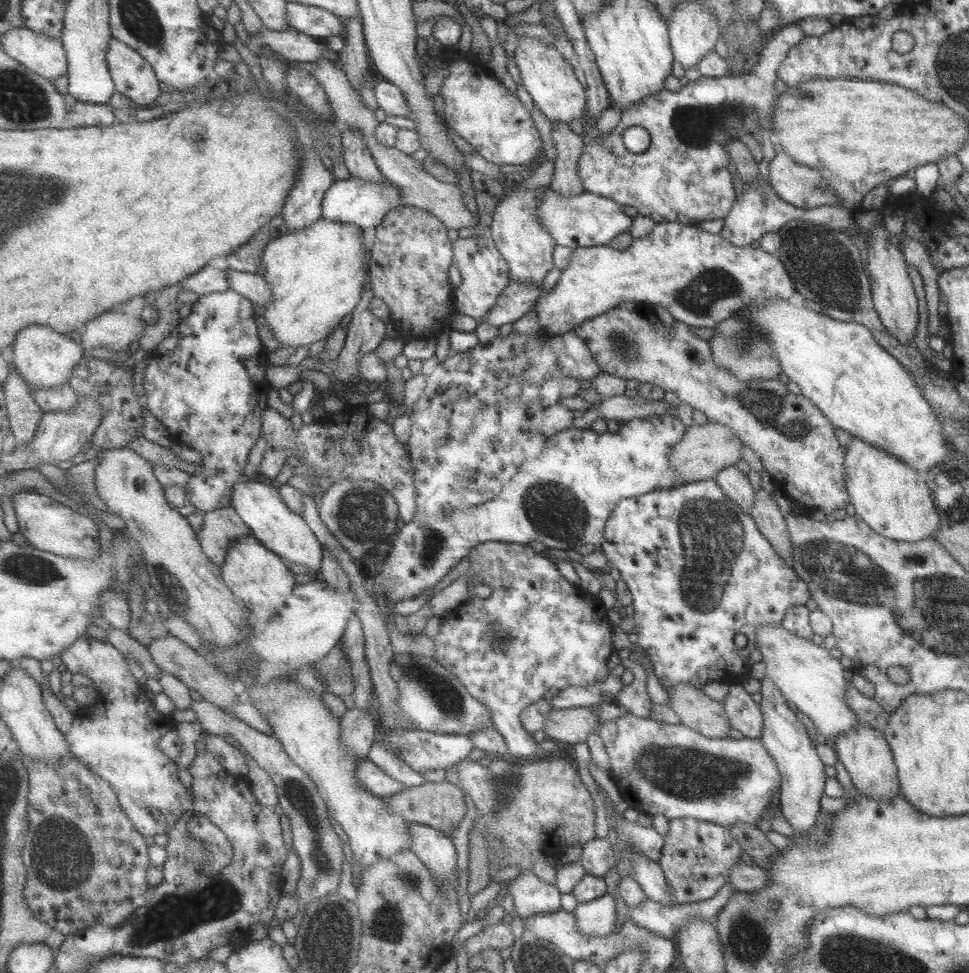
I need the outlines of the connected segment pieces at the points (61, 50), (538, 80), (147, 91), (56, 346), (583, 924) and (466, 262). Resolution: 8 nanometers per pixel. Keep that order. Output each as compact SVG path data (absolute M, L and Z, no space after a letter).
M25 27L1 35L9 56L49 81L68 74L68 52L59 37L43 35Z
M521 37L515 50L515 62L521 74L522 84L533 99L533 104L545 114L552 125L571 123L575 118L583 118L586 90L577 81L575 68L553 44L545 44L539 37Z
M113 37L109 45L108 64L112 70L116 90L121 92L129 103L145 106L155 102L161 96L161 81L157 77L156 69L136 48L131 48Z
M33 324L25 328L17 336L16 343L12 345L14 354L13 365L29 383L29 389L35 394L35 389L53 389L72 379L73 372L83 360L83 346L72 340L68 334L56 332L49 326Z
M609 893L589 902L579 902L576 912L579 931L585 936L607 936L615 926L615 900Z
M491 235L458 237L454 241L454 248L456 250L454 262L462 275L462 283L454 292L457 312L469 316L473 323L481 323L496 307L501 294L509 286L512 280L511 268Z

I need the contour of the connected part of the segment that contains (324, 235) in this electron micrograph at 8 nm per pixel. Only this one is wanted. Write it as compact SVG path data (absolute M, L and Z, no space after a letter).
M323 217L312 227L269 242L263 255L264 276L274 300L265 307L264 317L266 329L279 343L280 351L327 341L341 320L356 311L368 284L369 258L363 228Z

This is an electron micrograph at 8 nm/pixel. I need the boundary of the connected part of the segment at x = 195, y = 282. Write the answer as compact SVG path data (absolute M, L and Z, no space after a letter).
M208 265L180 285L185 291L195 292L200 296L226 292L231 288L227 269L212 268Z

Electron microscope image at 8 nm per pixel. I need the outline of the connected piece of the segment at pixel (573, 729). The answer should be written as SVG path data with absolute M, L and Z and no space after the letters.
M591 708L553 709L543 731L549 739L568 750L574 744L583 743L597 730L598 724L598 712L593 712Z

